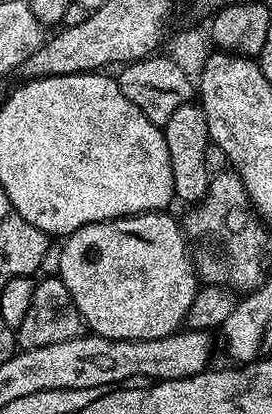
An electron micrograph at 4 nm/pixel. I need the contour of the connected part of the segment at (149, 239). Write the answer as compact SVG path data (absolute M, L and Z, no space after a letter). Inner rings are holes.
M169 211L141 212L138 216L122 216L119 220L101 220L99 224L86 224L83 228L76 229L61 241L63 254L60 255L60 270L58 276L68 286L68 294L72 294L72 302L80 310L85 327L95 336L116 338L117 340L151 340L171 336L185 325L188 310L193 306L198 297L200 281L198 273L194 271L194 261L190 255L190 245L186 242L186 234L181 223L170 217Z

